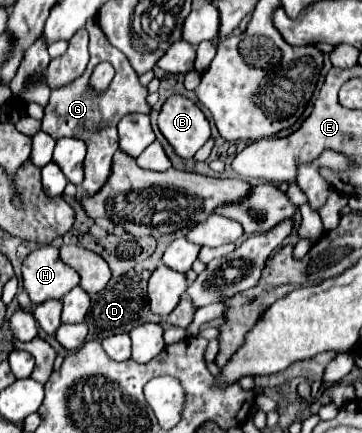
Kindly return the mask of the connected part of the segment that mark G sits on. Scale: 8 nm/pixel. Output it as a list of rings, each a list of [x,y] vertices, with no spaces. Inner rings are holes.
[[[91,19],[87,23],[87,31],[89,31],[89,53],[91,53],[89,65],[87,65],[87,69],[81,77],[77,77],[75,81],[51,91],[49,103],[45,107],[43,131],[49,133],[53,139],[75,137],[75,139],[83,139],[87,143],[85,179],[83,179],[81,187],[87,195],[95,195],[111,175],[113,153],[119,149],[119,143],[117,143],[117,123],[119,123],[119,119],[123,115],[129,115],[129,113],[149,113],[151,107],[145,101],[147,89],[139,83],[137,73],[133,73],[133,67],[119,53],[119,49],[109,45],[109,39],[101,33],[101,29],[97,29],[95,19]],[[101,61],[109,61],[115,67],[115,77],[113,77],[113,81],[111,81],[111,85],[105,93],[93,95],[89,91],[87,83],[89,83],[91,73],[93,73],[93,67]]]

